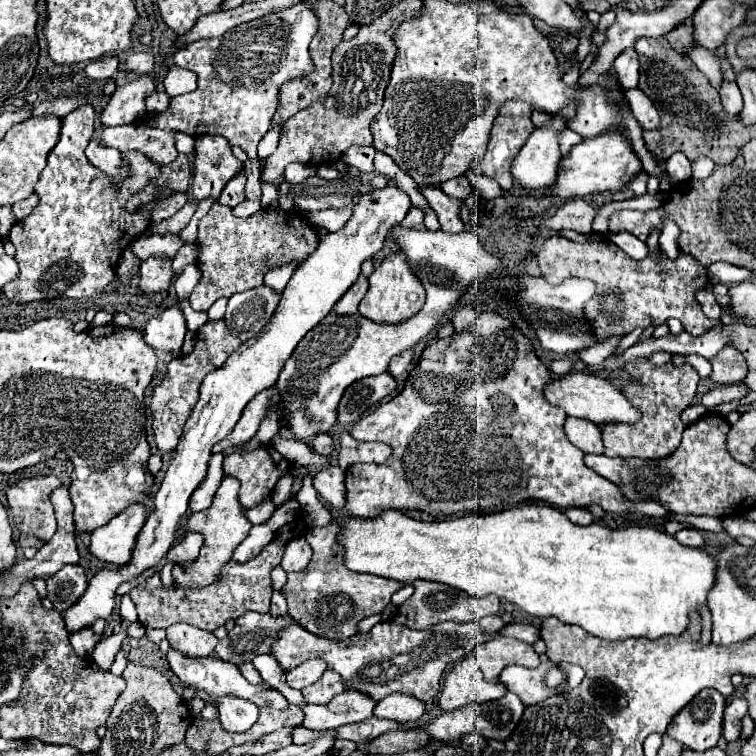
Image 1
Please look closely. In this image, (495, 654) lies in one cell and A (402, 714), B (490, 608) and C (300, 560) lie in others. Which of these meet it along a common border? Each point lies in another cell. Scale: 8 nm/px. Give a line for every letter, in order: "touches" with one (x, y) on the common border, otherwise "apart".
A: apart
B: apart
C: apart

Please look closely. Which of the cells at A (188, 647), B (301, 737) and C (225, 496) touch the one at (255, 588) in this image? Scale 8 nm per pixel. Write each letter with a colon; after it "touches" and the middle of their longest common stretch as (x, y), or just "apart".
A: touches (191, 625)
B: apart
C: touches (203, 586)

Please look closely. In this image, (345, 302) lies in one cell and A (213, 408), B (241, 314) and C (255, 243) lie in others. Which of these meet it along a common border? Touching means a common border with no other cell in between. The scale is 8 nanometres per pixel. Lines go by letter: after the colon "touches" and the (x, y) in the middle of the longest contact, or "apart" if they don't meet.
A: touches (346, 291)
B: apart
C: apart

